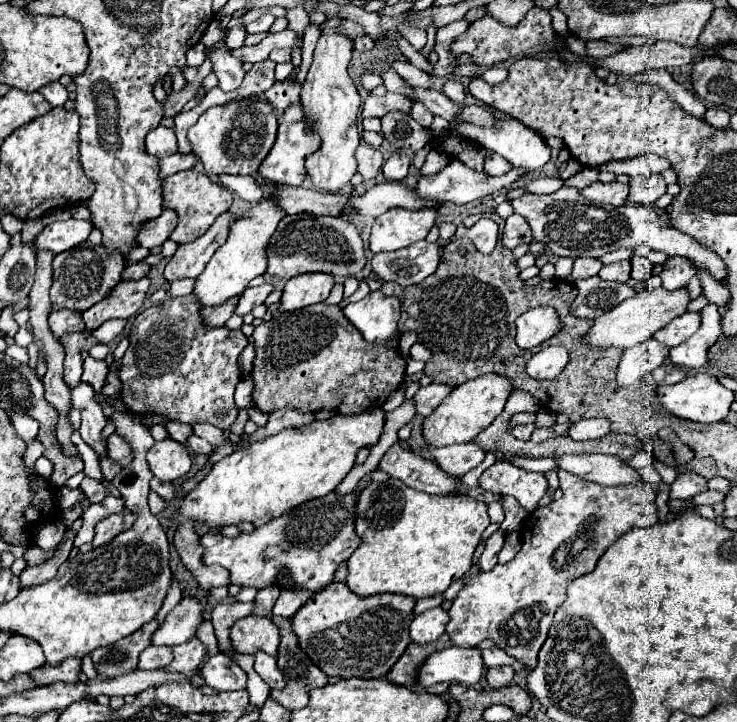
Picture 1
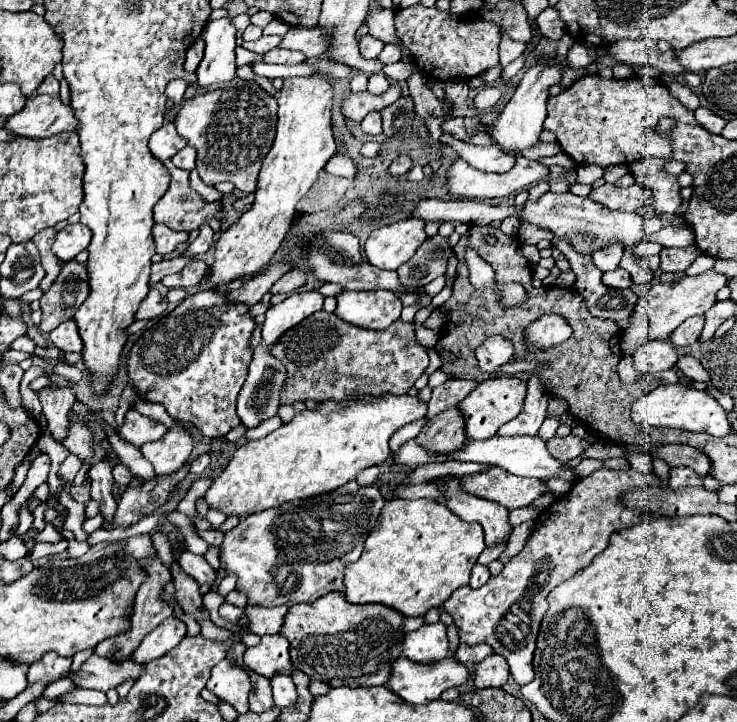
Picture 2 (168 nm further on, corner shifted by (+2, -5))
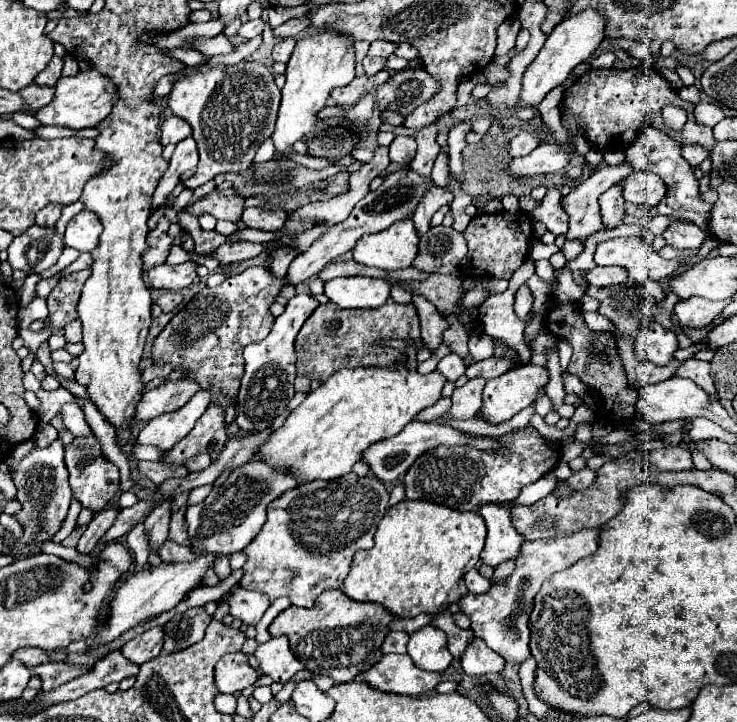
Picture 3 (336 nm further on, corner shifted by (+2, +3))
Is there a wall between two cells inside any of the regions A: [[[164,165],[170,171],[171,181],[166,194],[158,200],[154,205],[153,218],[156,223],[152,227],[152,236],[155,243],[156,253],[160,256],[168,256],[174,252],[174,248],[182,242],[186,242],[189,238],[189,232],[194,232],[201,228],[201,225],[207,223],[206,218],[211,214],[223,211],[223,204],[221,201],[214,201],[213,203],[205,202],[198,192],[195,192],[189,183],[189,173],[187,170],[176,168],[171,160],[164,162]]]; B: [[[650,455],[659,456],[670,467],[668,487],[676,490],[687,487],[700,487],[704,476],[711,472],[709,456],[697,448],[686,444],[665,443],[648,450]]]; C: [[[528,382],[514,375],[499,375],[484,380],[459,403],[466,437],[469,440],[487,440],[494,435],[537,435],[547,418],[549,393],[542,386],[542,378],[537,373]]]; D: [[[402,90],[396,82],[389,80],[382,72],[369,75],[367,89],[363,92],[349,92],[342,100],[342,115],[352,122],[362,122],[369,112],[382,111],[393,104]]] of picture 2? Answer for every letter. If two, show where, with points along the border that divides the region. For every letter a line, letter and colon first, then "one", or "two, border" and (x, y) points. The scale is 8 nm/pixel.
A: two, border (156, 222), (172, 229), (187, 233)
B: two, border (671, 467), (678, 465), (691, 467), (701, 477)
C: two, border (527, 382), (526, 394), (520, 411), (504, 423), (497, 430), (497, 434)
D: two, border (390, 80), (383, 92), (376, 94), (366, 89)

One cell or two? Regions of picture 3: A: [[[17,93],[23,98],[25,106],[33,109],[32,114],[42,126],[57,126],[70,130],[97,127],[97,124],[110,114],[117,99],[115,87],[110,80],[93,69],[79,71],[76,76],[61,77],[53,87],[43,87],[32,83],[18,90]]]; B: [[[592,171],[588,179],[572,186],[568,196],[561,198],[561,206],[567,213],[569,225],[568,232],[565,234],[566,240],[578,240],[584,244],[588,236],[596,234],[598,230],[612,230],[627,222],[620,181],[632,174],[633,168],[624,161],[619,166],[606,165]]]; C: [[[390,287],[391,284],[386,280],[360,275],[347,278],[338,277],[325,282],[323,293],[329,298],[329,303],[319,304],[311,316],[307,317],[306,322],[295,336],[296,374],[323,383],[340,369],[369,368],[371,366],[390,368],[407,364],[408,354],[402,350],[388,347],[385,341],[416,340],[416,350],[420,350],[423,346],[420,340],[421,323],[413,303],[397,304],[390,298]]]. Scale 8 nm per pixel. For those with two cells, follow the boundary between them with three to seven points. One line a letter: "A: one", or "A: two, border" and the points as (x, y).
A: two, border (53, 87), (54, 91), (51, 99), (33, 111)
B: two, border (619, 184), (614, 183), (598, 198), (600, 220), (603, 228)
C: two, border (390, 298), (383, 306), (377, 307), (374, 310), (347, 309), (332, 302), (329, 303)

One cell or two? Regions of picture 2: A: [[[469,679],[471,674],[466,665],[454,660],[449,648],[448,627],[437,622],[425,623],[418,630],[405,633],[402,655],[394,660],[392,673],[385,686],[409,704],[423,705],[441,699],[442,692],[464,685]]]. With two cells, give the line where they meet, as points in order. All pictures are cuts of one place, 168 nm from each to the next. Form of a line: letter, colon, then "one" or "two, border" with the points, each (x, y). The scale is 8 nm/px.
A: two, border (401, 656), (422, 663), (432, 663), (444, 657), (452, 657)

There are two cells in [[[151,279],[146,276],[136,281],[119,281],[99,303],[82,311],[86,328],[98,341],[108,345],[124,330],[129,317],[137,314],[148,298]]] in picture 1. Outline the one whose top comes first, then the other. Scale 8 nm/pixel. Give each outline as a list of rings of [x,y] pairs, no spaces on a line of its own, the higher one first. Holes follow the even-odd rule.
[[[148,276],[136,281],[120,280],[99,303],[81,312],[86,328],[93,332],[110,319],[128,320],[137,314],[148,298],[150,283]]]
[[[110,319],[92,332],[98,343],[108,345],[115,337],[119,336],[127,324],[125,319]]]

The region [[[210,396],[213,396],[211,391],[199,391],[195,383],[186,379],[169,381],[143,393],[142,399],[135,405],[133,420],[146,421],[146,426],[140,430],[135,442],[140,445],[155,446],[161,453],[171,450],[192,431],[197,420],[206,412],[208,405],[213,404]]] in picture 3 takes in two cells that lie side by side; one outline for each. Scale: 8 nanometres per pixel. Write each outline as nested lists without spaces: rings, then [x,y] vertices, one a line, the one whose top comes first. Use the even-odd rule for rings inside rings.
[[[186,379],[164,383],[143,393],[142,399],[135,405],[133,420],[149,421],[161,414],[175,412],[187,404],[194,394],[197,394],[195,383]]]
[[[197,390],[197,394],[194,394],[179,410],[146,421],[146,426],[140,430],[135,442],[155,446],[161,453],[171,450],[192,431],[208,405],[213,404],[210,396],[213,396],[211,391]]]

